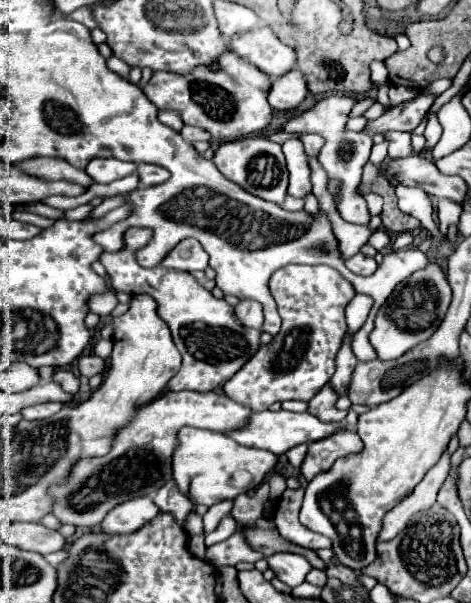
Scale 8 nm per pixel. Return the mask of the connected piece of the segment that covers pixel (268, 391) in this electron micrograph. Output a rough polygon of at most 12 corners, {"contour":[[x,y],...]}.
{"contour":[[329,266],[269,280],[283,326],[225,382],[251,408],[335,374],[355,288]]}

